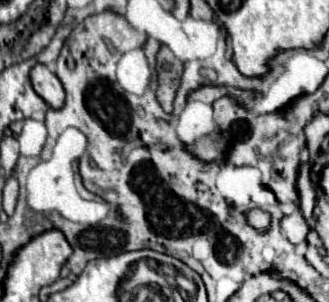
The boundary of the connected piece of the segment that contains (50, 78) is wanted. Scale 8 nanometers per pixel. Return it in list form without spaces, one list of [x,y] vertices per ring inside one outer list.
[[[35,65],[31,69],[31,83],[35,91],[45,99],[51,109],[59,109],[65,103],[65,91],[55,73],[51,73],[45,65]]]

